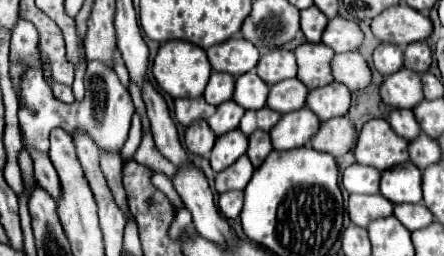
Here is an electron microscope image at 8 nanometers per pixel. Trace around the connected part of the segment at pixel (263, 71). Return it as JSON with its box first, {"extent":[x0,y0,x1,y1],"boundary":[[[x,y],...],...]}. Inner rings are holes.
{"extent":[257,48,297,86],"boundary":[[[283,48],[269,50],[265,56],[259,58],[257,74],[261,76],[261,80],[267,86],[273,86],[273,84],[277,84],[281,80],[293,78],[297,74],[297,64],[295,64],[293,52],[283,50]]]}

